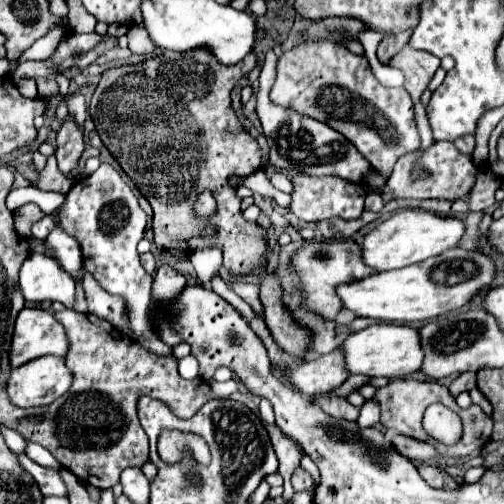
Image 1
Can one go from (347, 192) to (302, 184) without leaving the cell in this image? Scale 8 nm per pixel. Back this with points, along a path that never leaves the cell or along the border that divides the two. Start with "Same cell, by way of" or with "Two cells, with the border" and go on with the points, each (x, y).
Same cell, by way of (346, 192), (338, 186)

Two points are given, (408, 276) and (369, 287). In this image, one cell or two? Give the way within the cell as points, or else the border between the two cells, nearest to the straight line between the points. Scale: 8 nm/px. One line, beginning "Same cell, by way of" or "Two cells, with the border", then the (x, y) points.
Same cell, by way of (387, 284)

